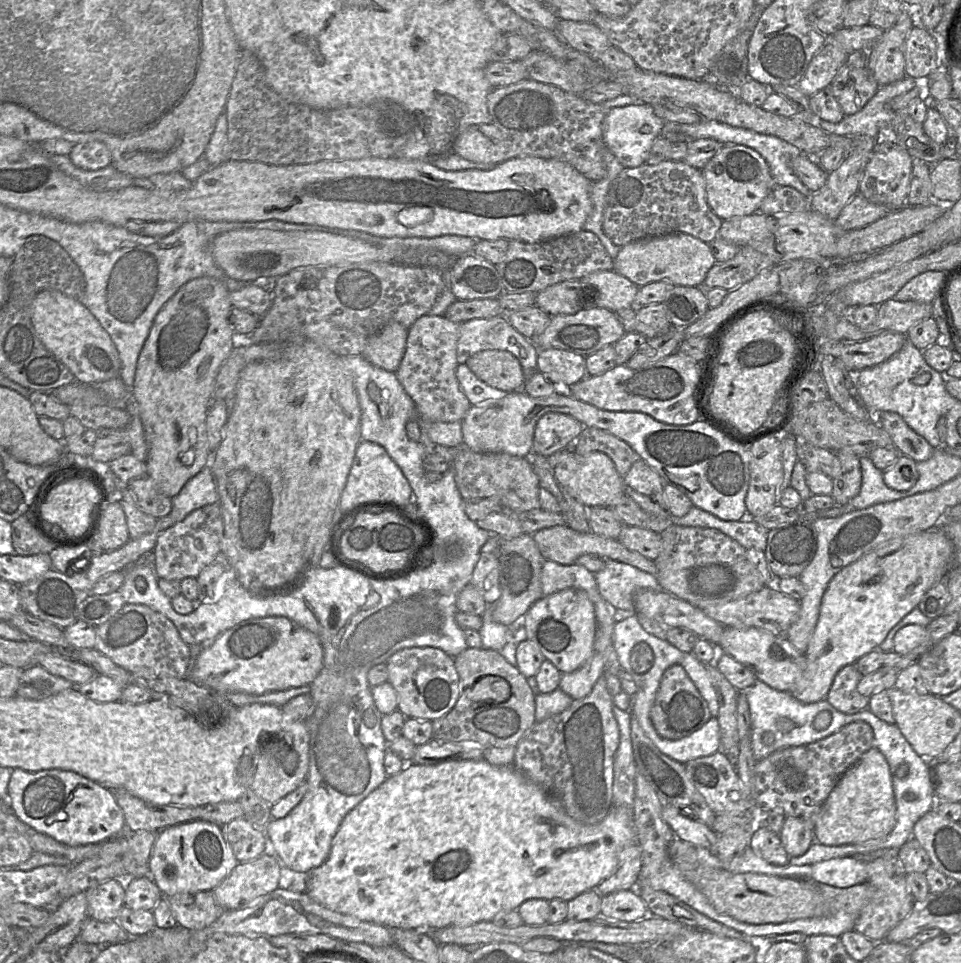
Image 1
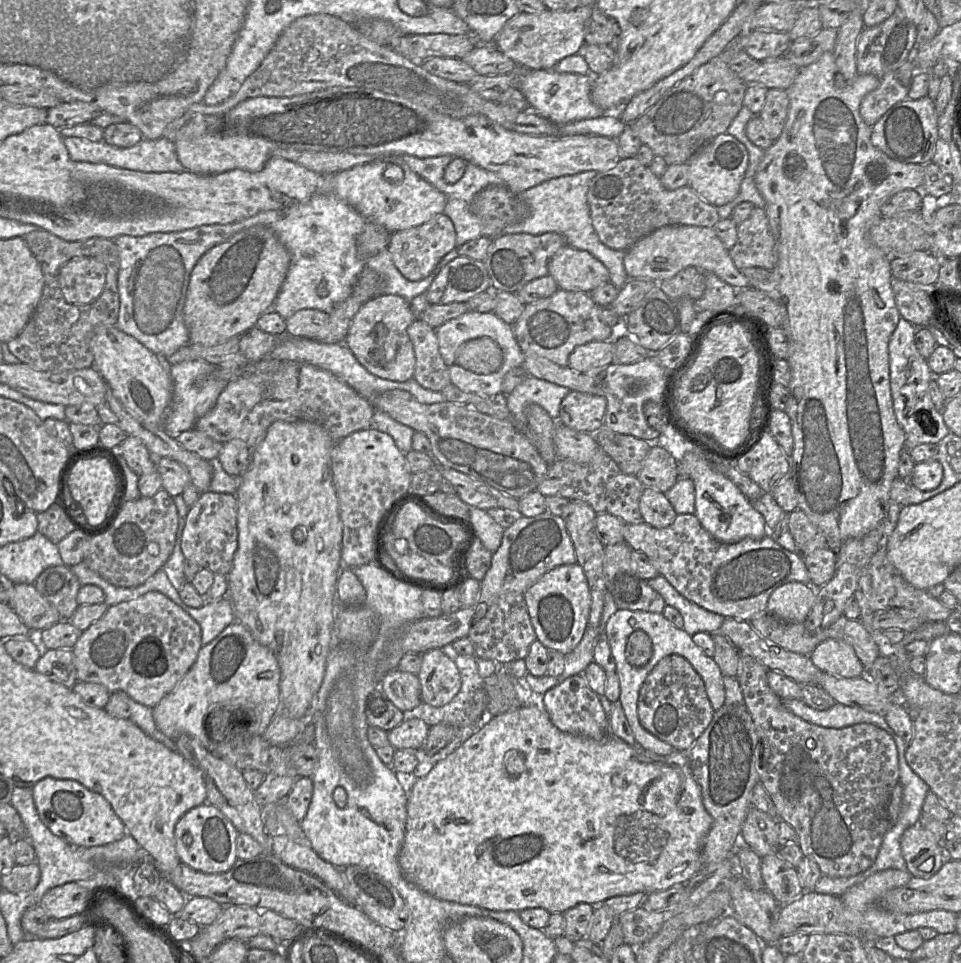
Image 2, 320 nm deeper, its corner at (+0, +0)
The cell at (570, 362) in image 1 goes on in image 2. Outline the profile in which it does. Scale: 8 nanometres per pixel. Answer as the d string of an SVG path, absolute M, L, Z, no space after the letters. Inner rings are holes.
M592 341L577 346L569 356L568 367L578 372L602 369L614 363L614 341Z

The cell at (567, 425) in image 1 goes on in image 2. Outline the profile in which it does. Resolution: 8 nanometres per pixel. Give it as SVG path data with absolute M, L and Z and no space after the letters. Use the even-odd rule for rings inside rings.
M570 391L562 400L558 423L595 434L604 426L607 401L603 396Z

